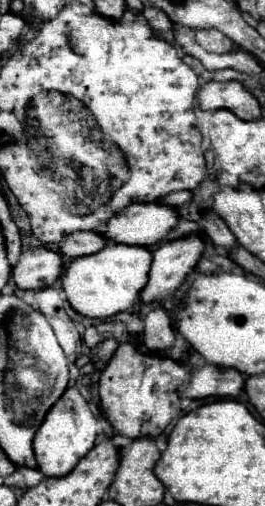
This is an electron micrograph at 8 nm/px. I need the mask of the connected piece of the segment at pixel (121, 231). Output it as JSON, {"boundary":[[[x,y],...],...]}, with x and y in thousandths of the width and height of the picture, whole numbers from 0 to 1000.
{"boundary":[[[494,401],[404,437],[404,472],[472,484],[585,484],[668,441],[668,421],[608,401]]]}

